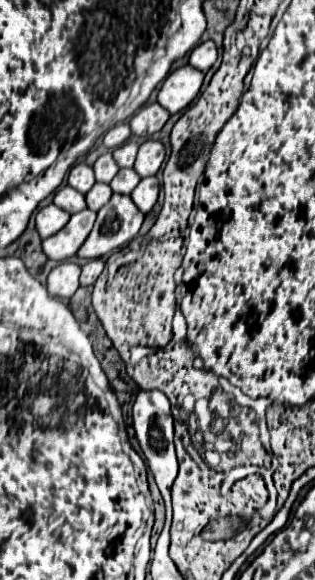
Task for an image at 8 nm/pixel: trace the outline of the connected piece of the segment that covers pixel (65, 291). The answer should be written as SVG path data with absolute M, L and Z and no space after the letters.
M62 262L48 276L48 284L46 284L48 292L56 298L68 300L80 288L78 278L80 278L80 266L74 262Z

